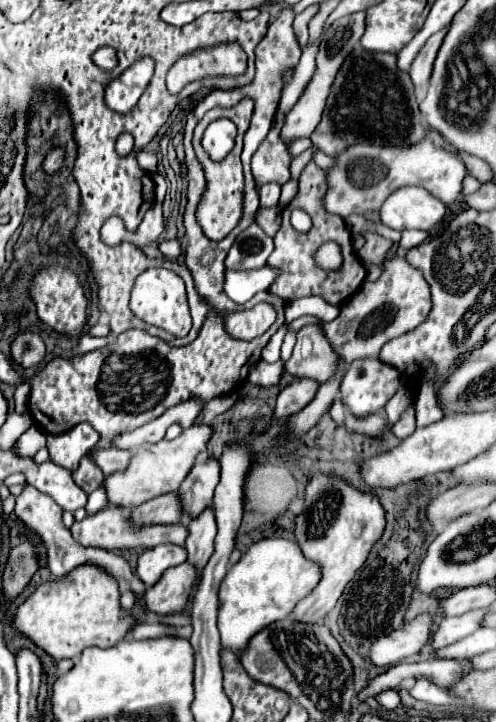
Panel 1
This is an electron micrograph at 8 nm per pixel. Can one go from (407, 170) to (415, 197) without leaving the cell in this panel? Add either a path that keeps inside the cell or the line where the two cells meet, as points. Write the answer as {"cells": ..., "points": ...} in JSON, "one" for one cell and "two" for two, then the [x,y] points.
{"cells":"two","points":[[379,212],[383,202],[395,190],[410,185],[425,188],[427,192],[430,192],[435,198],[446,204]]}

